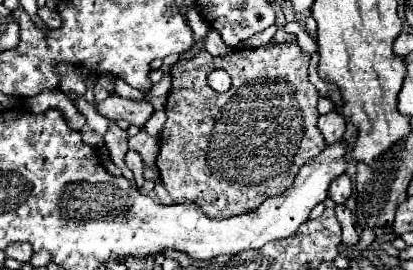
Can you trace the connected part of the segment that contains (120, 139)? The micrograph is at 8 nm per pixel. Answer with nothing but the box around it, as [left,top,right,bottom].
[105,121,135,183]

